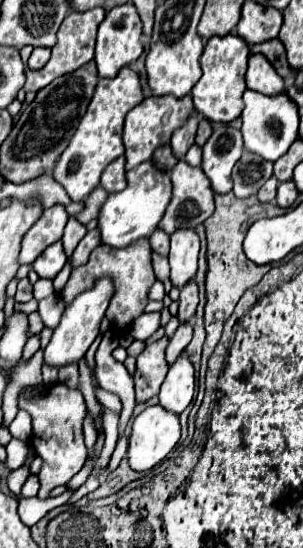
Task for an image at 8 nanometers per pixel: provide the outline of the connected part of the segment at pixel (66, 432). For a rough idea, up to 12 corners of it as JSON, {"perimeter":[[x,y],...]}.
{"perimeter":[[58,382],[18,407],[42,458],[38,498],[86,462],[86,404]]}

